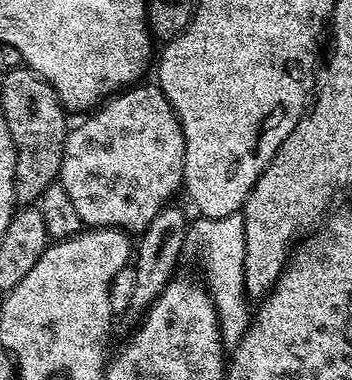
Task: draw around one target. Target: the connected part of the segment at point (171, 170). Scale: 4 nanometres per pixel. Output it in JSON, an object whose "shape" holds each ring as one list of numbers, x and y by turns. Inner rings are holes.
{"shape":[[156,83,145,84,134,84,110,96,88,114,90,117,86,121,79,122,74,129,72,126,66,132,59,183,63,191,67,191,67,199,71,199,75,211,79,211,82,226,120,229,140,235,151,219,155,219,155,215,159,215,159,211,174,200,177,189,179,193,182,188,185,136,181,130,181,118]]}

